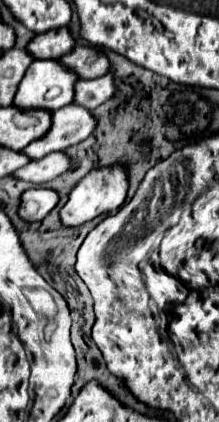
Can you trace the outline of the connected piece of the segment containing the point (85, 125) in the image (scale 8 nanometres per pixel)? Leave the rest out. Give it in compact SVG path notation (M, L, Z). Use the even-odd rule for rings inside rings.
M73 104L63 106L51 114L51 128L45 136L31 142L21 150L27 158L39 160L51 152L63 152L73 144L83 142L91 132L97 120L89 110L81 110Z

